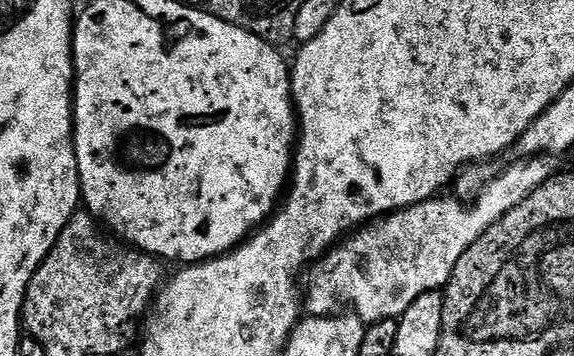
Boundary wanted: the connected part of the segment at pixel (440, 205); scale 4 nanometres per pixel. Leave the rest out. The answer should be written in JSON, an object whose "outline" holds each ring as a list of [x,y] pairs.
{"outline":[[[529,158],[526,159],[524,162],[517,162],[521,164],[511,165],[510,168],[507,169],[506,172],[502,174],[502,176],[501,173],[494,175],[493,179],[490,180],[489,183],[486,184],[485,187],[482,188],[481,191],[477,193],[475,199],[472,202],[466,202],[464,199],[461,198],[452,198],[453,200],[441,200],[442,198],[434,198],[431,200],[424,200],[424,202],[422,202],[421,204],[412,204],[410,208],[401,208],[397,212],[390,212],[388,216],[382,216],[378,219],[370,220],[368,224],[356,229],[356,231],[354,231],[352,234],[346,235],[344,239],[340,241],[340,243],[330,248],[329,251],[325,253],[322,259],[316,261],[315,267],[312,269],[312,271],[314,270],[314,272],[311,273],[309,276],[309,288],[307,284],[307,287],[304,289],[303,292],[304,311],[308,313],[309,316],[332,316],[334,314],[340,313],[342,309],[344,309],[341,308],[344,306],[344,304],[350,304],[350,306],[353,307],[350,309],[352,309],[352,311],[356,313],[356,315],[360,316],[361,319],[365,321],[366,325],[378,324],[380,320],[397,320],[399,317],[401,317],[404,314],[404,312],[406,312],[407,309],[409,309],[409,307],[411,306],[411,302],[415,302],[415,298],[423,298],[423,294],[427,294],[428,292],[436,292],[438,290],[444,289],[445,285],[448,284],[449,279],[451,278],[451,274],[455,270],[455,262],[459,262],[459,258],[463,258],[463,254],[467,254],[467,250],[470,248],[470,246],[473,245],[475,241],[477,241],[478,238],[482,236],[482,234],[484,234],[484,232],[488,230],[488,228],[491,227],[495,222],[499,222],[499,218],[503,218],[503,214],[507,214],[507,210],[515,210],[515,206],[519,206],[519,202],[523,202],[523,198],[527,198],[527,194],[531,194],[535,190],[539,190],[539,186],[543,186],[543,182],[547,182],[547,178],[551,178],[552,176],[555,175],[555,167],[553,168],[552,162],[554,163],[554,161],[549,158]]]}

